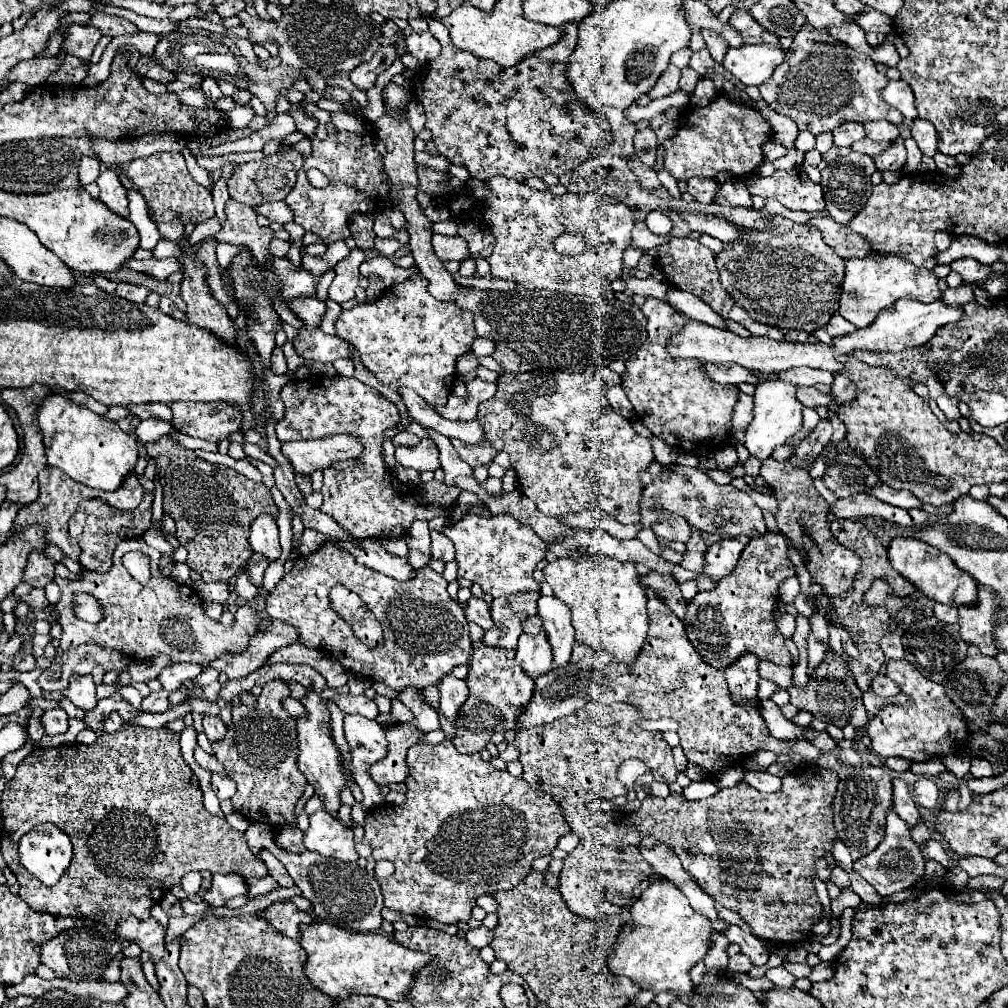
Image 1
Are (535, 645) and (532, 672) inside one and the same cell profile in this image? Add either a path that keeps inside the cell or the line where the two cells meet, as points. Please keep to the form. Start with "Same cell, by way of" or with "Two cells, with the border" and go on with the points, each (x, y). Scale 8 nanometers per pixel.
Same cell, by way of (527, 657)

